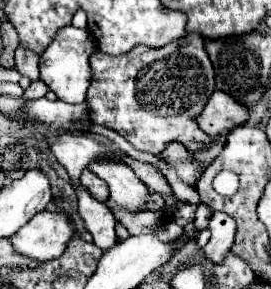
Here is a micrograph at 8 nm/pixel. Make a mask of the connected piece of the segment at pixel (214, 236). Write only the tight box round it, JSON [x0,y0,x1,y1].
[203,213,236,263]

